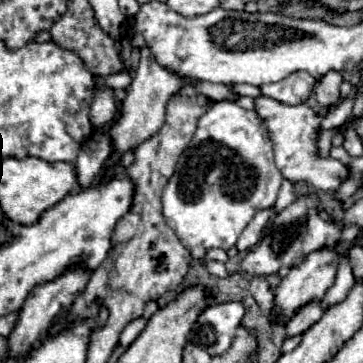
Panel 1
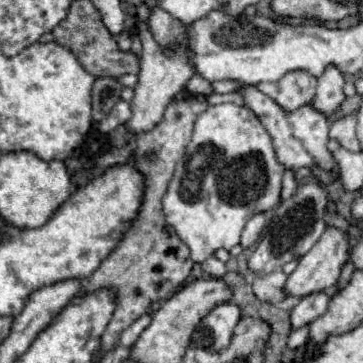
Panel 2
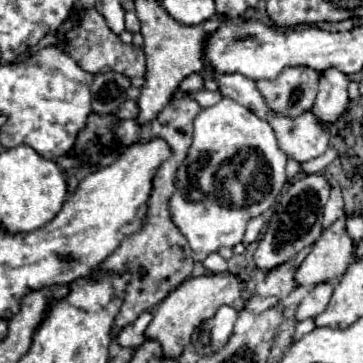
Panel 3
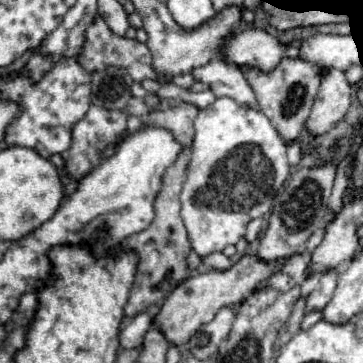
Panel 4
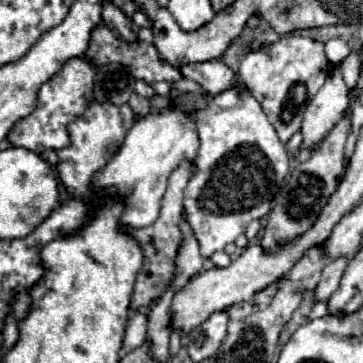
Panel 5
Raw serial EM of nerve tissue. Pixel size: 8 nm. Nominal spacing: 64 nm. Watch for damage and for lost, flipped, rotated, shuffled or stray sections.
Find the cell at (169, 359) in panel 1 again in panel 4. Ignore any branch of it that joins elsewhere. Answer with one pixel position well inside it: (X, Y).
(193, 303)

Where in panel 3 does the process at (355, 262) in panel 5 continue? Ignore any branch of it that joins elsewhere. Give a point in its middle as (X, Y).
(355, 297)

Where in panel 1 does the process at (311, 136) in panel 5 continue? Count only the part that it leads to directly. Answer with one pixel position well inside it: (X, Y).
(328, 92)

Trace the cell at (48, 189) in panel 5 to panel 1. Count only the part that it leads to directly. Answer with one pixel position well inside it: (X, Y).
(27, 187)

